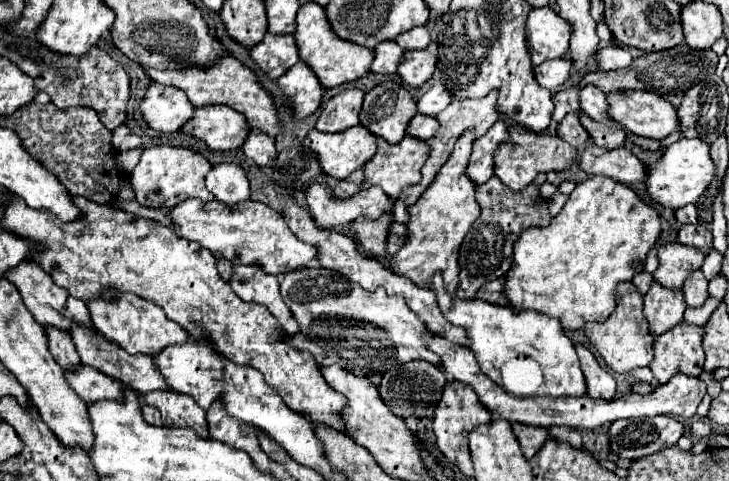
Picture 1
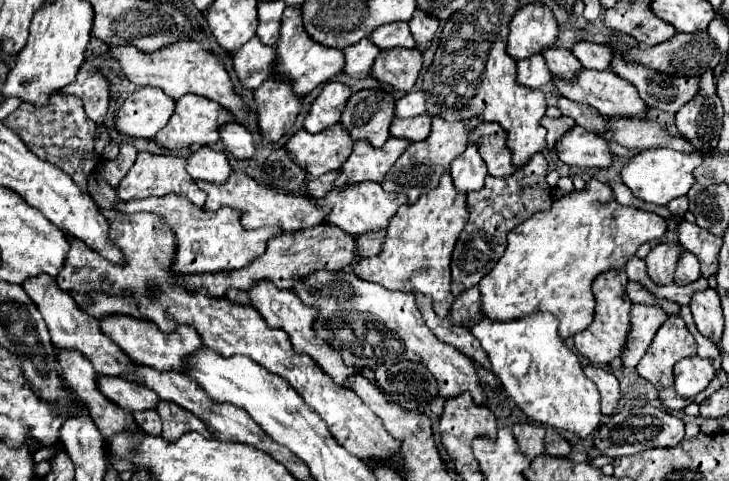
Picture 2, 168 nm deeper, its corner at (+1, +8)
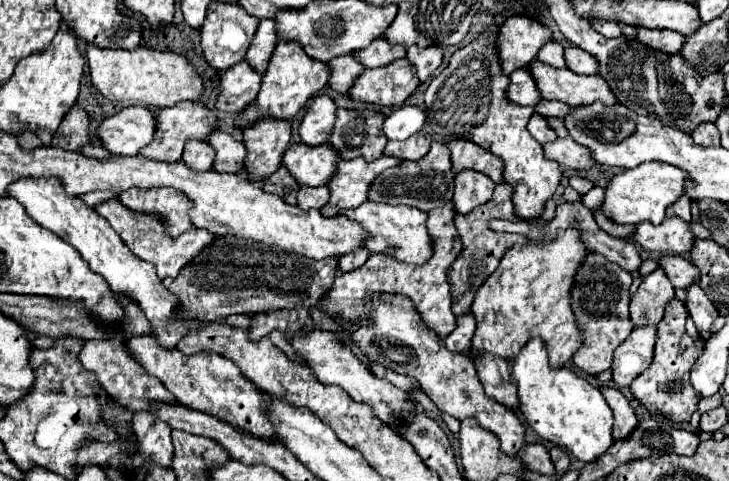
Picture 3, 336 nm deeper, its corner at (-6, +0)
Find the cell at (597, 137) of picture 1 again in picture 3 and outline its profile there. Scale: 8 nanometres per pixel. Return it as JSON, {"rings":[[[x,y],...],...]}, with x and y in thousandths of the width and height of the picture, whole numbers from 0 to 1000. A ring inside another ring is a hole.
{"rings":[[[741,208],[733,220],[733,233],[738,233],[746,245],[754,245],[754,241],[774,245],[779,237],[779,229],[782,229],[782,220],[774,216],[774,212],[765,212],[765,208]]]}

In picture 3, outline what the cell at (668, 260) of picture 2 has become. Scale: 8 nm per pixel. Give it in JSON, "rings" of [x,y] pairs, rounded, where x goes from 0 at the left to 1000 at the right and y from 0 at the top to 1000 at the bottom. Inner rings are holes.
{"rings":[[[903,557],[889,570],[864,628],[864,665],[870,682],[903,674],[911,657],[914,632],[925,620],[925,595]]]}

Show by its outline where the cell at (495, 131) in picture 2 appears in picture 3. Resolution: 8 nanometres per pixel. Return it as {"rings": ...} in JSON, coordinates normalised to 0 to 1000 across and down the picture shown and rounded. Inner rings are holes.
{"rings":[[[617,291],[615,308],[620,320],[617,333],[620,333],[620,358],[623,362],[628,362],[634,353],[653,353],[653,358],[667,362],[680,383],[689,378],[691,341],[675,316],[658,308],[650,295],[642,295],[642,291]]]}

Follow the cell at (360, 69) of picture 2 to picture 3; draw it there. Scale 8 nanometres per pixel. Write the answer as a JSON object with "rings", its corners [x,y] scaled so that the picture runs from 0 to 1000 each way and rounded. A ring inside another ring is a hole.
{"rings":[[[480,112],[477,116],[464,116],[461,125],[450,129],[450,141],[453,141],[450,179],[458,191],[469,191],[469,195],[477,191],[477,183],[488,166],[488,158],[494,158],[497,146],[499,146],[488,125],[483,125]]]}

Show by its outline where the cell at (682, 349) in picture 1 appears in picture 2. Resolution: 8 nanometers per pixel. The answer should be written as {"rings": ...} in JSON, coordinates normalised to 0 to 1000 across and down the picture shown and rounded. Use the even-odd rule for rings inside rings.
{"rings":[[[918,657],[874,757],[874,773],[901,807],[920,802],[923,761],[942,740],[956,740],[956,711],[934,657]]]}

